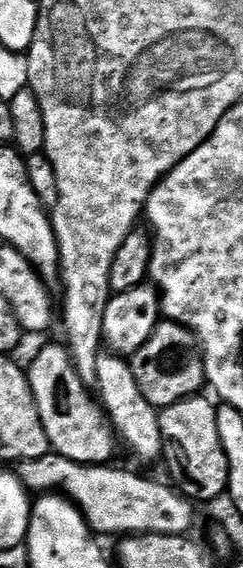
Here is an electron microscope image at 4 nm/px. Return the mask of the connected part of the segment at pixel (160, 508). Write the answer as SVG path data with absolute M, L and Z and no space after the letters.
M48 453L43 458L17 463L16 475L19 481L31 492L61 492L77 506L86 523L90 525L95 535L118 534L129 536L131 534L181 534L189 535L194 526L195 503L191 502L185 494L179 492L173 485L165 486L162 482L153 482L150 478L141 478L130 470L117 470L114 464L101 466L85 466L67 458L61 458L56 453Z

